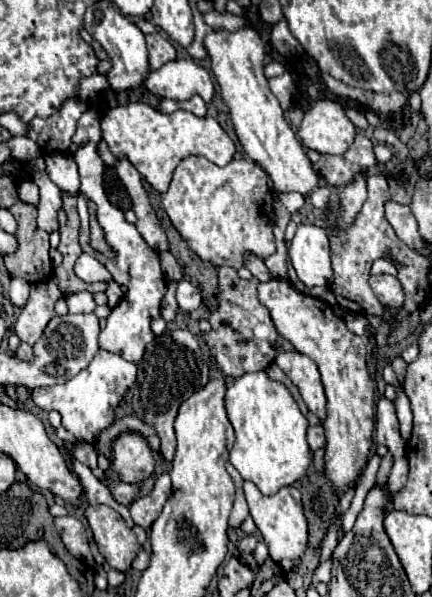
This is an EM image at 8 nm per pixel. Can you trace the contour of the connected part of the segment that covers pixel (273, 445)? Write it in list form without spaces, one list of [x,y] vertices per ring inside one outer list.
[[[264,370],[244,374],[228,388],[226,410],[236,432],[230,462],[244,480],[254,482],[260,492],[270,496],[306,476],[312,462],[312,450],[306,440],[308,420],[282,382],[272,380]]]

